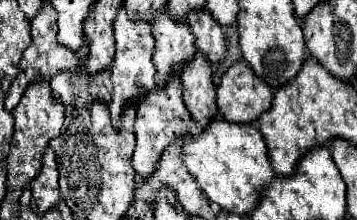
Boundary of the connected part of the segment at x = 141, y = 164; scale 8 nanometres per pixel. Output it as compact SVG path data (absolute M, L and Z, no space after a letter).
M172 77L164 89L154 89L144 97L144 101L136 101L136 149L132 157L132 165L138 175L148 177L154 171L154 165L166 145L176 141L178 137L188 133L190 113L182 103L182 85L180 77Z

